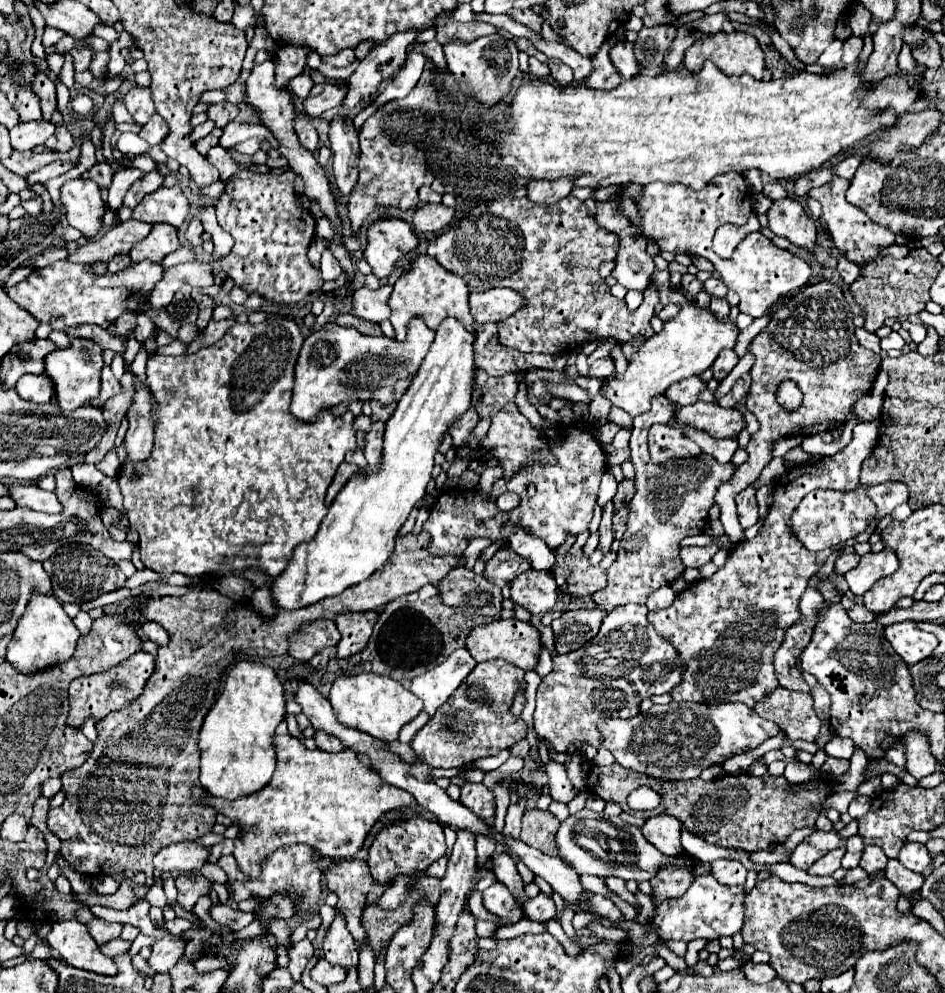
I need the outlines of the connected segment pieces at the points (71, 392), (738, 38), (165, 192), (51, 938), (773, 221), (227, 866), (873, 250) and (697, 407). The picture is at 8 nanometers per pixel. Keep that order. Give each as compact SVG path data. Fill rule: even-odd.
M72 339L68 349L56 349L46 357L46 375L52 377L56 385L56 401L62 411L78 409L98 397L102 365L102 349L88 339Z
M734 31L734 33L716 33L712 37L702 37L692 47L686 49L684 67L688 71L698 73L702 69L704 61L712 61L728 77L740 77L740 75L748 73L754 79L762 79L762 73L764 73L764 53L762 53L756 37L748 35L748 33L740 33L740 31Z
M160 187L138 203L132 217L152 225L170 223L174 227L180 227L188 217L188 211L190 211L190 203L180 187L172 187L172 189Z
M76 919L56 921L52 925L52 931L46 935L46 941L70 967L100 975L118 973L114 961L108 961L108 957L100 953L96 941L88 935L86 925L78 923Z
M786 197L780 201L774 201L774 205L768 211L770 231L778 237L788 239L794 247L800 247L804 251L814 251L816 247L816 225L806 215L800 201Z
M288 845L288 847L282 847L278 849L272 857L268 857L268 861L264 861L264 869L262 869L262 875L256 879L256 881L248 881L248 877L244 877L240 871L238 871L238 865L234 861L232 855L224 855L218 859L218 865L226 871L228 875L228 883L232 887L232 891L236 893L236 903L244 901L244 899L252 899L252 897L258 897L258 899L268 899L272 893L292 893L292 895L302 895L304 897L304 905L300 905L300 915L306 915L308 911L312 911L318 901L320 901L320 895L322 895L322 869L328 867L332 863L332 859L324 857L322 861L314 861L312 859L312 847L308 845Z
M834 177L830 183L812 189L808 195L822 205L822 219L824 219L824 223L826 223L826 229L828 229L834 245L842 251L842 255L844 255L848 261L856 263L858 267L864 267L864 265L876 261L876 259L882 255L882 253L880 253L882 247L894 245L894 239L896 239L896 237L894 237L894 233L892 233L890 229L874 223L862 209L856 209L854 205L850 205L850 203L846 201L844 193L846 193L848 185L850 185L850 183L848 183L846 179Z
M698 401L688 407L678 407L674 413L676 423L692 429L706 431L716 439L734 439L744 427L744 417L736 409L724 409L720 405Z

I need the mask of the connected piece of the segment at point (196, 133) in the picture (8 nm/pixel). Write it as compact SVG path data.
M208 119L204 123L198 126L195 126L193 128L192 132L190 133L190 139L193 142L198 141L202 139L203 137L207 136L214 127L215 127L214 122Z

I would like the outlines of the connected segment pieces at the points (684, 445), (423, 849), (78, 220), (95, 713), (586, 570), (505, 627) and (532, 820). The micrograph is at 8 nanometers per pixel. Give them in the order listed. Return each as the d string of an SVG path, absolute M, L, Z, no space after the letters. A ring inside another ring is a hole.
M660 425L650 427L648 447L654 463L664 463L666 459L680 459L680 457L686 459L702 455L702 449L694 447L694 443L684 437L684 431L680 427L660 427Z
M412 817L408 821L390 825L382 833L378 833L378 837L370 847L368 865L370 865L372 881L378 885L388 885L398 875L422 873L444 853L446 853L446 843L444 843L444 831L440 823L428 821L424 817Z
M72 179L62 185L62 205L68 209L68 223L82 231L84 239L92 239L104 217L104 203L100 199L100 189L94 181Z
M138 651L132 657L128 657L126 661L122 661L120 665L104 671L104 673L96 673L96 675L88 675L88 677L78 677L76 681L70 683L68 689L68 703L70 703L70 713L68 713L68 725L74 729L82 729L84 721L88 717L92 719L104 719L108 713L112 711L120 711L126 705L130 705L138 695L142 695L146 681L150 679L154 671L154 657L150 653Z
M582 551L576 555L570 555L570 553L556 555L556 563L550 571L552 575L566 577L568 591L574 597L594 595L606 585L606 571L602 567L592 567L590 559Z
M518 619L478 625L468 635L466 647L468 647L470 655L476 659L476 663L484 663L484 661L492 661L492 659L504 659L504 661L510 661L512 665L516 665L516 667L520 667L524 671L532 671L536 667L538 655L542 651L540 631L534 625L518 621Z
M532 809L532 811L524 813L524 817L522 817L520 841L546 855L558 857L558 843L556 843L558 827L560 827L560 823L550 811Z

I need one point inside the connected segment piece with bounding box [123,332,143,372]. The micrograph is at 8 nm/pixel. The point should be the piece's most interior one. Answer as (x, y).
(133, 346)

